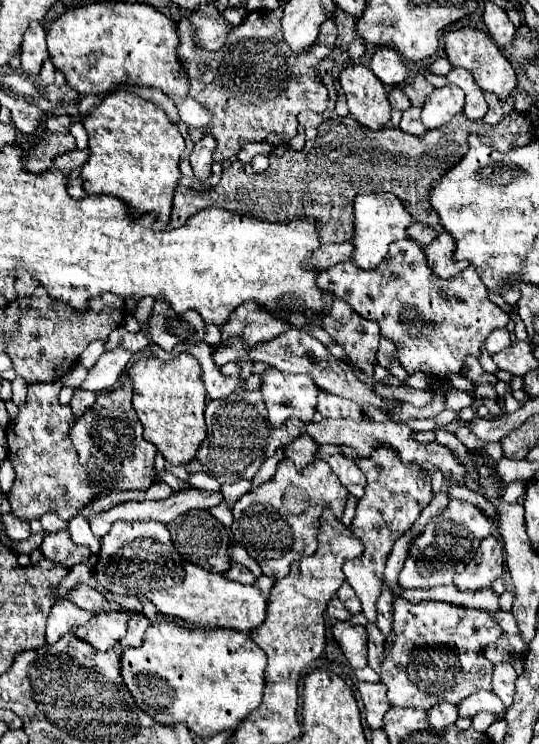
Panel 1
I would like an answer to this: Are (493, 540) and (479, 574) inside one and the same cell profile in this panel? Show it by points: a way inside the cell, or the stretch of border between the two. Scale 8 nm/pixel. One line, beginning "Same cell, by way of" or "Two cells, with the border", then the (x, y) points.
Same cell, by way of (485, 562)

